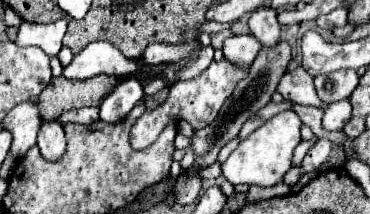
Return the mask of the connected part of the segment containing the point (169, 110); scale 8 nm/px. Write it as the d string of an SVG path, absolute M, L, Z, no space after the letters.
M222 58L220 62L214 60L198 78L194 78L190 82L174 82L168 88L168 98L156 110L146 112L138 118L138 122L136 122L136 126L132 128L132 134L130 134L132 148L146 150L158 138L158 134L164 130L164 126L168 126L172 122L186 120L194 130L200 130L200 128L212 124L216 114L220 112L222 104L226 102L226 98L232 96L232 90L236 88L236 84L240 80L244 80L246 76L248 76L248 68L232 66L232 62Z

